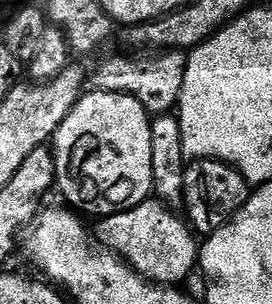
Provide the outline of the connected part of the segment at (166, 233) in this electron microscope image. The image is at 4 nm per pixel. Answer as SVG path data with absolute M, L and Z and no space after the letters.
M159 199L143 201L125 213L111 213L99 222L99 244L124 258L128 266L157 285L180 287L198 269L200 245L197 234L179 212L173 211Z

